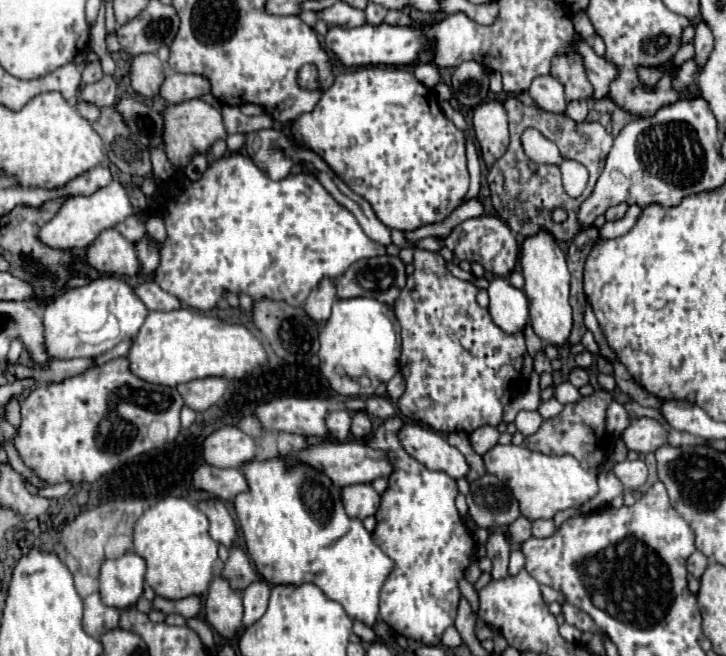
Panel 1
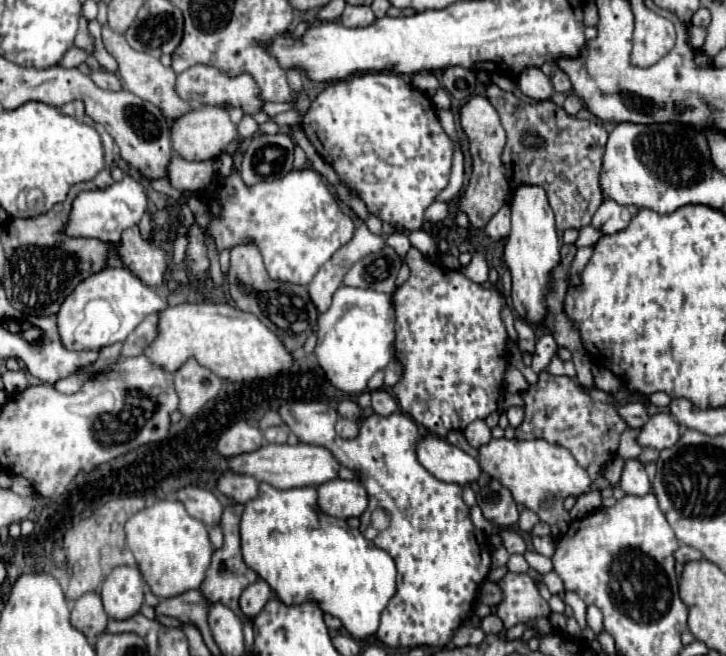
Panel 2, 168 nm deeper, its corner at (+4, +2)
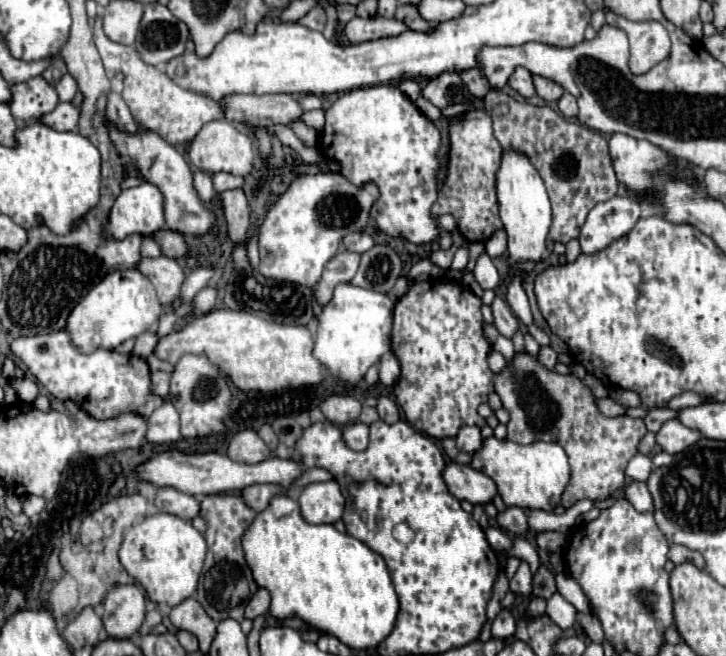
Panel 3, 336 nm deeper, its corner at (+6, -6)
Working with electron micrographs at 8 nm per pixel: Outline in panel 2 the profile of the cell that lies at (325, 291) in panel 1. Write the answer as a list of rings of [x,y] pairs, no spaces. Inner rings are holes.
[[[358,234],[358,240],[350,242],[348,246],[342,246],[330,262],[326,262],[318,274],[312,278],[312,282],[308,284],[308,294],[314,302],[314,306],[318,308],[318,312],[326,312],[330,308],[332,296],[338,290],[338,286],[342,284],[342,276],[350,270],[352,262],[360,260],[364,256],[364,252],[378,252],[384,246],[384,238],[382,236],[368,236],[366,244],[362,244],[364,238]],[[362,252],[362,254],[360,254]],[[350,260],[350,264],[348,264]]]

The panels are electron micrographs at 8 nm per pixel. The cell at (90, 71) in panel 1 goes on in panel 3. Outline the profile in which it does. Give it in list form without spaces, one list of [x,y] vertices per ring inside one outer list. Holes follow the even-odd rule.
[[[114,92],[108,94],[106,118],[110,120],[110,124],[112,124],[116,130],[130,132],[130,134],[138,132],[138,130],[136,130],[138,124],[134,122],[134,118],[132,118],[132,114],[130,114],[130,110],[128,110],[128,106],[126,106],[126,102],[122,100],[120,94],[114,94]]]

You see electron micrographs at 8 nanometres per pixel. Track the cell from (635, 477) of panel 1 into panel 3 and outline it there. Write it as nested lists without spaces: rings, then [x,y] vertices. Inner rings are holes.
[[[632,482],[626,486],[626,498],[630,500],[630,504],[638,510],[638,512],[652,512],[654,504],[652,504],[652,496],[648,492],[646,482]]]

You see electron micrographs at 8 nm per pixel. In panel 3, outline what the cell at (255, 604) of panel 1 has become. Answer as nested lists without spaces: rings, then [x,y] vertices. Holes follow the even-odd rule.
[[[258,588],[258,592],[254,594],[254,598],[250,598],[250,602],[246,602],[246,618],[256,618],[260,614],[266,614],[270,608],[270,594],[264,588]]]

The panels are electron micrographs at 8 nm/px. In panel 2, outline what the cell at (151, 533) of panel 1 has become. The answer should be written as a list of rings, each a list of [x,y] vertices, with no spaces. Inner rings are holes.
[[[158,500],[130,516],[126,522],[126,546],[132,550],[144,580],[158,598],[172,598],[200,588],[214,552],[204,522],[192,518],[178,500]]]

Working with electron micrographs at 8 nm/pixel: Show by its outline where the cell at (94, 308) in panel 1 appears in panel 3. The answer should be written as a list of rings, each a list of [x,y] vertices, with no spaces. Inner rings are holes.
[[[114,270],[100,284],[96,284],[90,294],[72,310],[68,316],[66,332],[72,336],[74,346],[82,352],[94,352],[94,348],[114,350],[122,342],[152,330],[162,314],[162,304],[156,298],[152,282],[138,270]]]

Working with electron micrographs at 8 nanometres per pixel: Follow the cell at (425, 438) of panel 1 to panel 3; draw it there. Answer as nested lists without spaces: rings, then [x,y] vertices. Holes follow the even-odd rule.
[[[450,462],[446,466],[446,486],[458,500],[468,500],[472,504],[488,504],[498,494],[496,482],[484,472],[472,470],[470,466]]]

